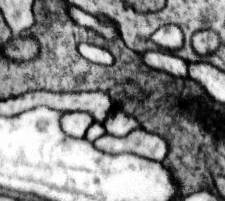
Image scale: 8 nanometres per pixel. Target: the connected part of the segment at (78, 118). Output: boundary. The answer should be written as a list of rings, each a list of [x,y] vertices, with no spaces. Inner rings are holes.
[[[68,112],[62,118],[62,128],[66,134],[74,136],[74,138],[84,138],[88,126],[92,124],[92,116],[88,116],[88,112]]]

